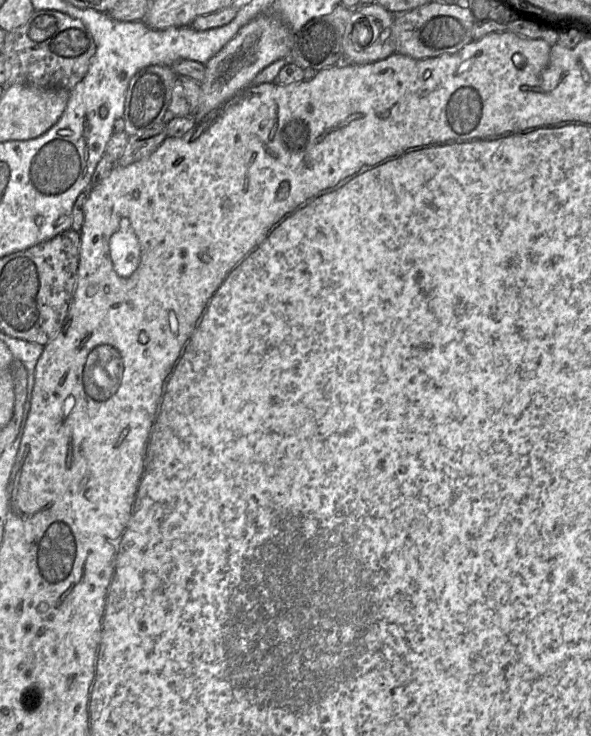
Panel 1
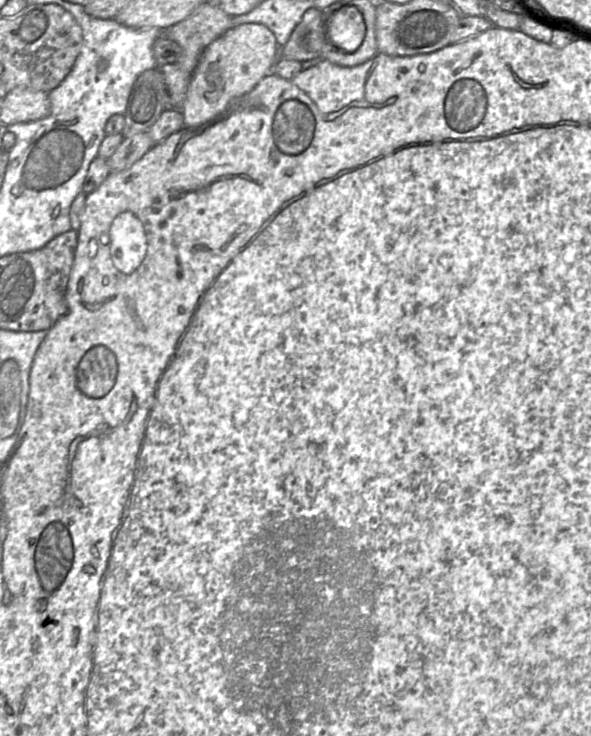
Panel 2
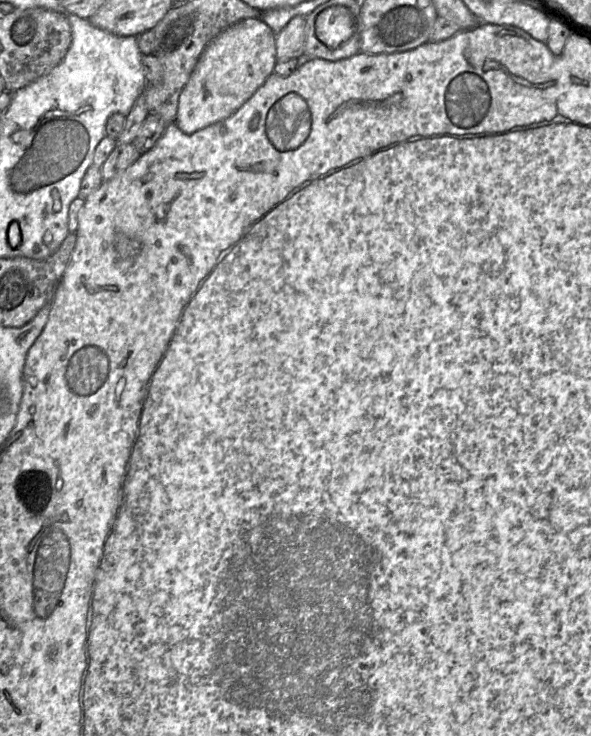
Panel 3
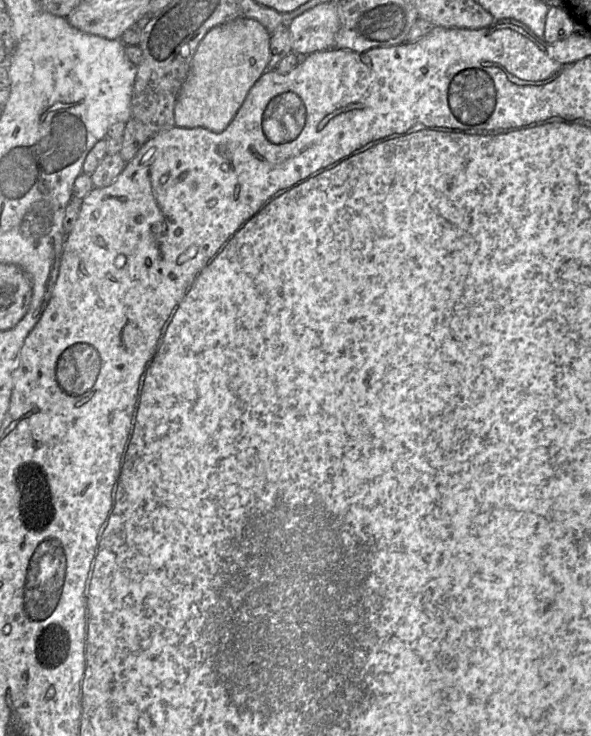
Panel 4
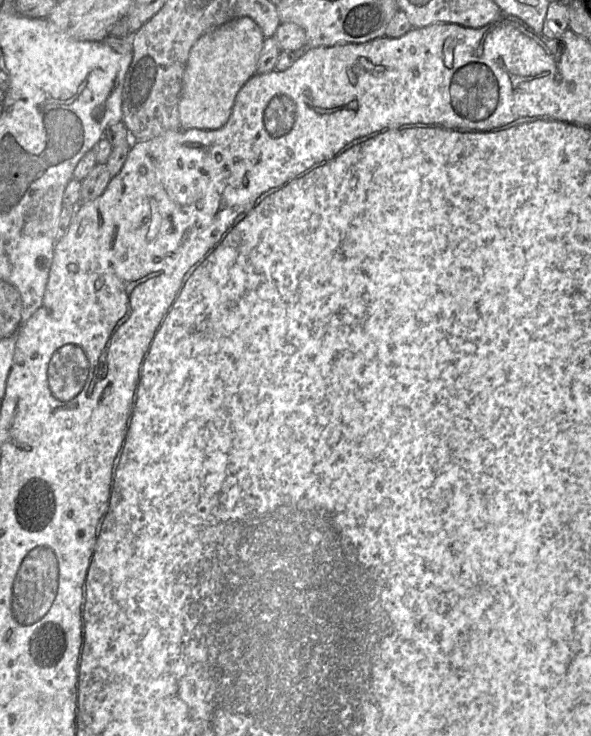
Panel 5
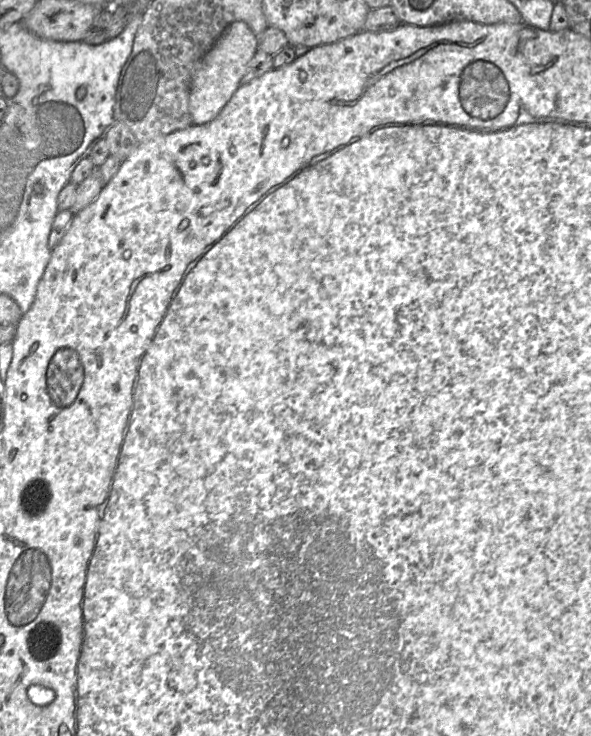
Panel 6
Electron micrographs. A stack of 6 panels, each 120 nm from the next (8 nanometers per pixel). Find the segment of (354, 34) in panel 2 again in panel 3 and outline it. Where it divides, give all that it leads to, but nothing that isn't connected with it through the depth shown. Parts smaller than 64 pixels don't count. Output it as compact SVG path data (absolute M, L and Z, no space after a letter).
M343 5L331 6L316 18L315 34L330 48L337 48L355 32L354 15Z

